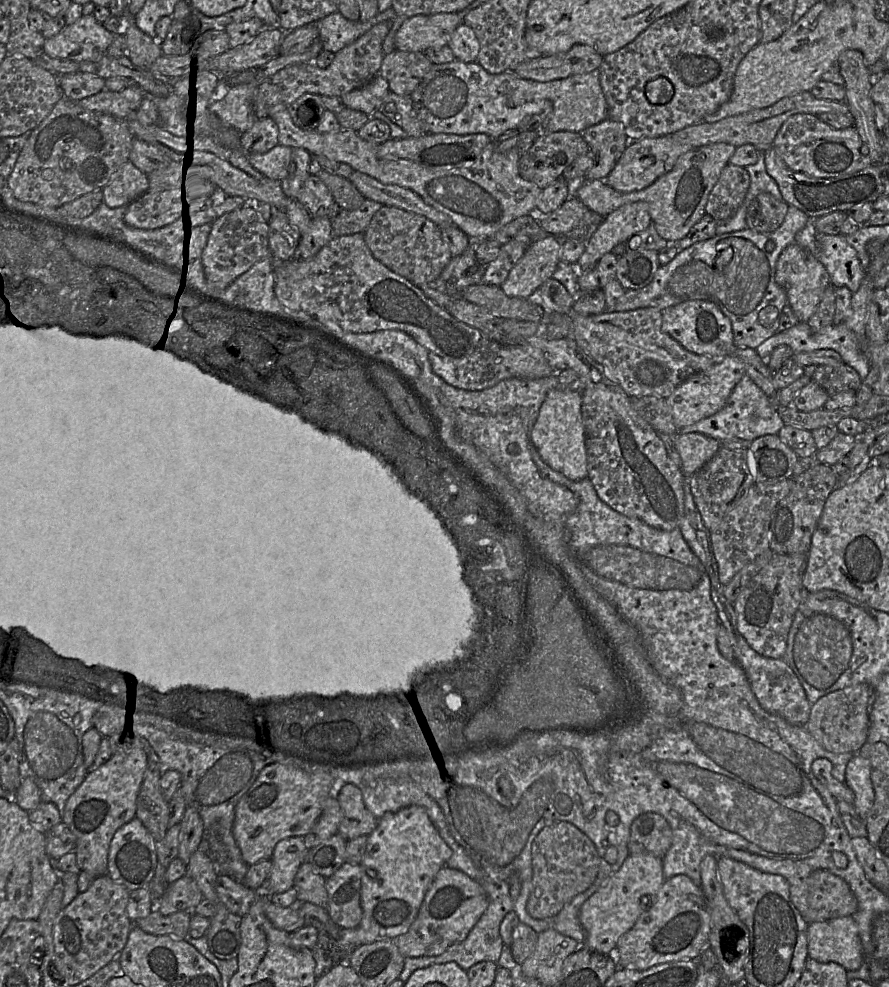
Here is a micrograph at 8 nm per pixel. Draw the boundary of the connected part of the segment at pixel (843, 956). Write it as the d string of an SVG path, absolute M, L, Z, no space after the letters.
M852 916L811 923L807 937L811 959L835 962L847 971L858 970L864 962L857 923Z

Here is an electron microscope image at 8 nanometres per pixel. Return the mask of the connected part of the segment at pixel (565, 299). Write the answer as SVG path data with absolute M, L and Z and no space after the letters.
M554 278L545 281L527 300L541 306L545 313L568 314L573 310L574 298L567 289Z

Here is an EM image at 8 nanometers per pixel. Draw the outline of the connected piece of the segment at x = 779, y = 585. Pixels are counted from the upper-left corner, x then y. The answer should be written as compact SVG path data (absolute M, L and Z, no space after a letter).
M774 554L741 590L733 603L737 615L737 628L749 646L758 654L772 658L783 658L794 615L809 593L802 584L808 554Z

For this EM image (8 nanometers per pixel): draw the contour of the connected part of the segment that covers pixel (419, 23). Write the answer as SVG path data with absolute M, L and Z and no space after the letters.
M439 13L434 15L416 15L407 18L395 36L395 50L425 52L429 48L446 46L455 29L463 22L459 13Z

